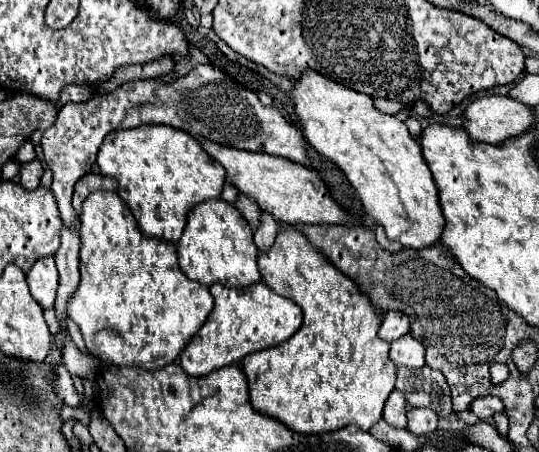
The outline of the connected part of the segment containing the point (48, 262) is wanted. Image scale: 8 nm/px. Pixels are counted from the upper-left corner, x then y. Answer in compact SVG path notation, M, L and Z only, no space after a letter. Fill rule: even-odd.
M53 257L39 259L27 273L27 283L29 283L31 295L35 297L35 301L43 309L51 309L55 303L57 285L59 285L59 273L55 269L55 259Z

